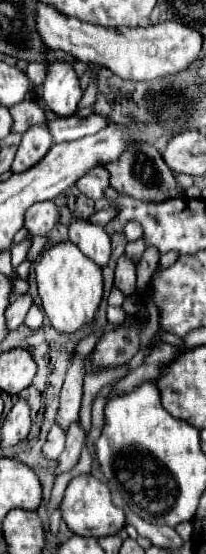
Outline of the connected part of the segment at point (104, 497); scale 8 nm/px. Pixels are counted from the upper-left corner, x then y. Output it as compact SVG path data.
M82 473L76 475L68 487L66 487L66 495L60 503L60 511L62 511L62 519L66 521L68 529L76 535L84 535L84 537L106 537L106 535L116 535L124 525L126 525L126 517L124 511L118 509L112 499L110 499L110 491L108 487L98 481L92 473Z

